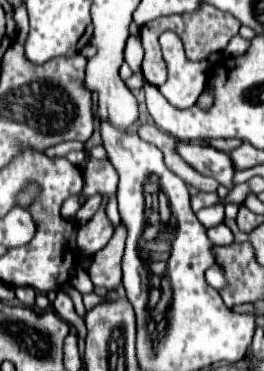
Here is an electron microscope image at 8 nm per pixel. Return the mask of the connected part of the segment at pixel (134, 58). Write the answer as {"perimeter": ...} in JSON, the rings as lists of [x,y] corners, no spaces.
{"perimeter":[[[131,35],[131,37],[127,39],[127,47],[125,47],[125,61],[127,61],[127,65],[131,67],[131,71],[133,71],[133,73],[141,71],[143,47],[141,47],[141,43],[139,43],[139,37],[135,37],[135,35]]]}

